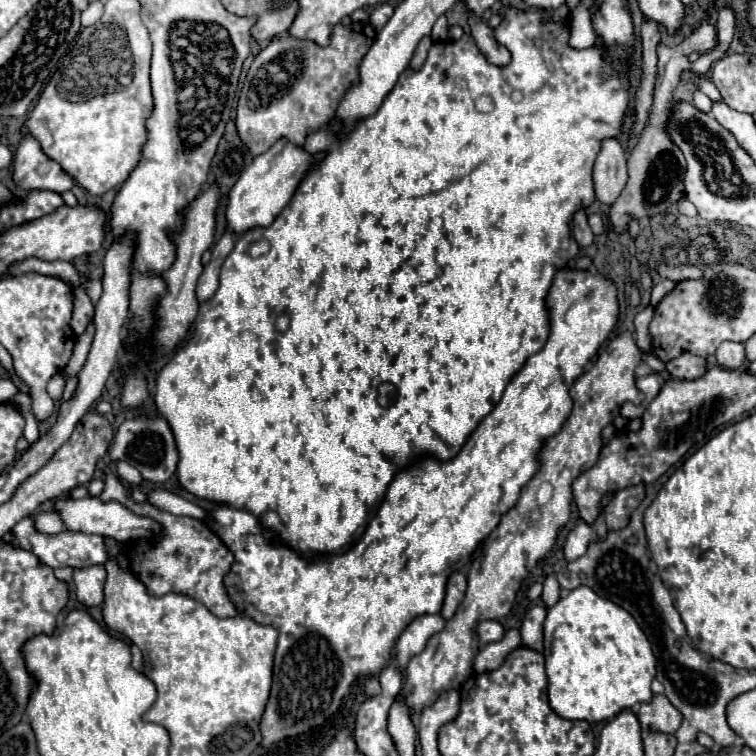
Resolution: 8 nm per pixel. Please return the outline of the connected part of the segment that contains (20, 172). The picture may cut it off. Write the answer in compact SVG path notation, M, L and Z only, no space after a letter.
M25 134L19 142L13 160L13 180L23 190L57 190L65 192L73 188L73 180L65 170L51 160L39 146L37 138Z

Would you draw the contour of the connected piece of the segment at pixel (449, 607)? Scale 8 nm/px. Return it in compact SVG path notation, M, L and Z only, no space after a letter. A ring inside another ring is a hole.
M453 572L447 580L447 596L445 596L443 610L441 610L441 616L445 620L449 620L455 614L461 598L465 596L465 588L467 588L467 578L461 572Z

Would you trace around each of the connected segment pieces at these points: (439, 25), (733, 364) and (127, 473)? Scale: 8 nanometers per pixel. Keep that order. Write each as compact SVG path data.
M439 16L437 18L437 22L435 22L435 26L433 26L433 32L431 32L431 38L435 40L435 42L443 42L443 40L447 40L447 18L445 16Z
M721 342L715 358L721 368L741 368L745 364L745 348L739 342Z
M117 462L117 474L119 474L121 480L125 480L125 482L129 482L129 484L139 484L139 482L143 480L141 474L139 474L139 470L133 468L133 466L127 464L127 462Z

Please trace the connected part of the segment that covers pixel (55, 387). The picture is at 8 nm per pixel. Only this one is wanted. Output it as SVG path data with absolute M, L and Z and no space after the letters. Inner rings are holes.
M55 374L49 384L47 384L47 394L53 398L53 400L59 400L61 394L63 394L63 388L65 388L65 378L61 374Z

